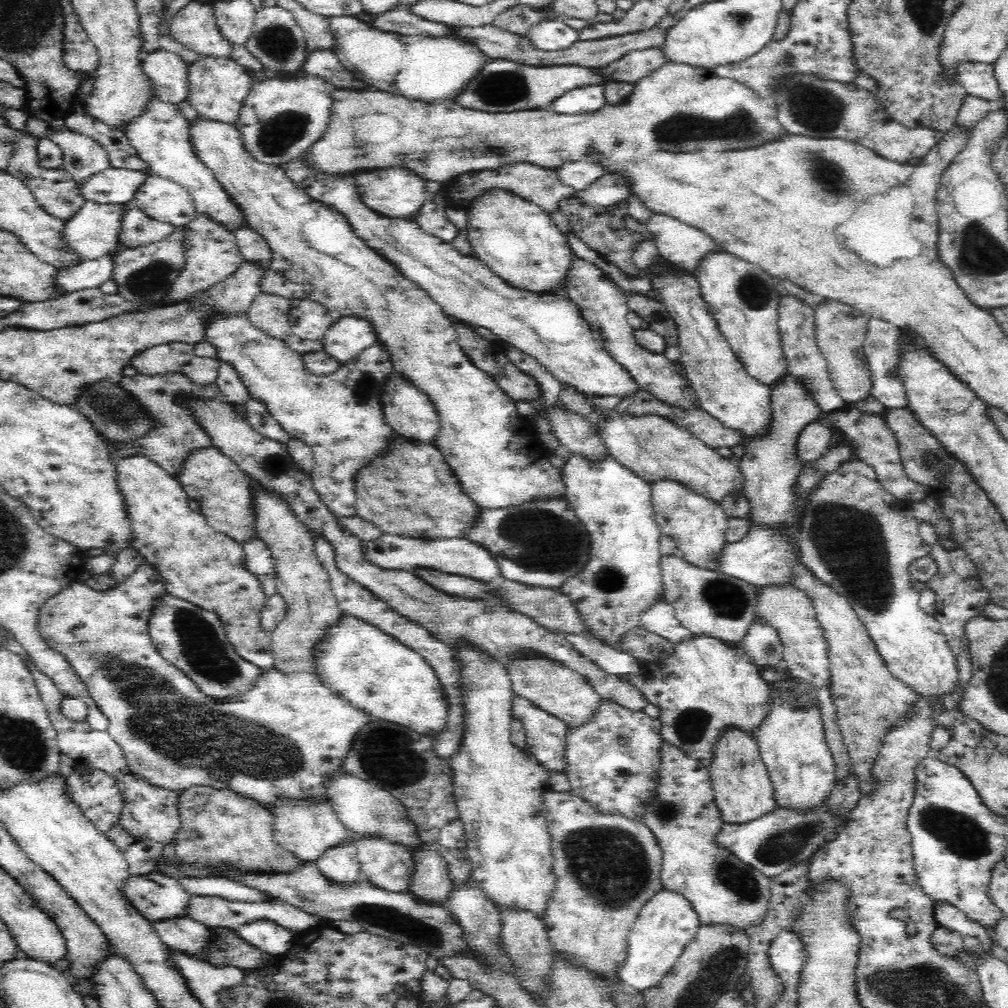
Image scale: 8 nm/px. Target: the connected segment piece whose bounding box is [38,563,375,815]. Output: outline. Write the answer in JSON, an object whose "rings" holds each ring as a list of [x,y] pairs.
{"rings":[[[147,563],[140,565],[124,581],[124,584],[108,590],[96,590],[85,585],[82,579],[71,582],[66,588],[60,589],[53,595],[47,596],[38,608],[39,624],[38,629],[42,639],[50,646],[64,655],[72,663],[72,667],[77,670],[82,681],[89,686],[90,693],[98,707],[110,717],[112,726],[108,732],[122,746],[130,763],[130,772],[142,773],[142,776],[148,777],[154,785],[164,785],[170,789],[188,790],[188,788],[213,788],[218,792],[233,792],[238,794],[247,802],[263,808],[269,814],[276,814],[278,808],[282,806],[298,806],[298,804],[318,804],[318,802],[330,802],[330,786],[336,782],[340,776],[347,774],[347,761],[355,754],[354,748],[368,724],[373,724],[375,719],[370,713],[358,705],[354,705],[350,699],[342,697],[341,694],[327,688],[319,679],[318,675],[297,675],[286,677],[280,675],[275,668],[268,669],[269,674],[259,683],[256,691],[253,691],[248,697],[242,697],[234,702],[216,702],[211,698],[202,695],[198,687],[188,679],[175,666],[171,666],[167,660],[164,660],[154,647],[148,632],[150,612],[152,612],[151,600],[159,595],[165,588],[163,580],[158,577],[158,572],[151,568]]]}

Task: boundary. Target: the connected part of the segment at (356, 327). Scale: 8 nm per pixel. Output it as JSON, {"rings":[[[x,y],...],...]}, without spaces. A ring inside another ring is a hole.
{"rings":[[[342,318],[331,324],[322,338],[324,350],[341,365],[358,358],[366,348],[376,344],[374,331],[359,318]]]}

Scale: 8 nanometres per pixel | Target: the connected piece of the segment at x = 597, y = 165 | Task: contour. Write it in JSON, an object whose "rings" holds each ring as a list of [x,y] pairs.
{"rings":[[[590,160],[566,164],[559,174],[566,183],[580,192],[592,189],[608,172],[607,166],[602,162]]]}

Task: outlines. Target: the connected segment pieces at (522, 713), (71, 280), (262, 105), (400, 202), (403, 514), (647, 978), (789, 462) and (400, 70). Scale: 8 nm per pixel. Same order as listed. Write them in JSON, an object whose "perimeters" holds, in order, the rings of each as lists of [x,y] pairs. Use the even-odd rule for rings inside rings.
{"perimeters":[[[[515,696],[512,702],[513,716],[524,721],[526,750],[537,764],[551,774],[566,774],[569,762],[569,726],[555,716],[536,708],[524,698]]],[[[120,244],[113,251],[100,256],[100,258],[88,258],[82,267],[60,273],[60,283],[64,287],[64,292],[71,293],[86,288],[99,288],[101,284],[106,284],[106,282],[113,280],[117,268],[116,258],[126,248],[126,245]]],[[[277,74],[273,78],[266,78],[266,80],[253,84],[251,92],[246,98],[240,122],[236,124],[236,128],[242,132],[247,150],[257,160],[267,164],[285,166],[302,158],[319,139],[322,139],[323,134],[329,128],[336,90],[336,86],[326,77],[314,74],[289,78]]],[[[387,169],[376,173],[365,173],[351,179],[358,188],[358,197],[372,213],[394,218],[396,220],[410,220],[418,216],[422,206],[428,201],[426,181],[406,169]]],[[[398,436],[398,442],[394,444],[392,454],[388,454],[384,460],[374,462],[366,470],[362,470],[362,474],[358,476],[356,488],[357,515],[371,522],[376,528],[382,529],[385,534],[403,536],[404,538],[426,538],[429,542],[446,538],[468,539],[470,530],[474,530],[478,526],[480,516],[485,510],[482,505],[478,505],[465,493],[454,469],[447,463],[436,445],[412,444],[400,436]]],[[[669,889],[660,890],[641,908],[630,931],[628,966],[620,972],[622,979],[639,991],[658,986],[662,978],[672,972],[686,947],[696,942],[702,926],[699,914],[685,894]]],[[[786,376],[778,386],[772,386],[774,408],[774,434],[762,440],[744,442],[746,453],[737,460],[746,477],[746,498],[750,503],[749,519],[756,521],[793,521],[791,486],[802,464],[795,458],[795,444],[798,433],[807,425],[820,420],[820,413],[814,403],[807,398],[807,392],[795,382],[794,377]]],[[[327,15],[325,19],[332,34],[332,51],[346,68],[384,92],[412,100],[452,101],[492,62],[476,45],[454,37],[380,32],[355,15]]]]}

